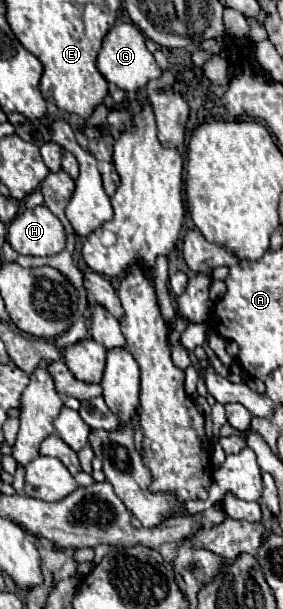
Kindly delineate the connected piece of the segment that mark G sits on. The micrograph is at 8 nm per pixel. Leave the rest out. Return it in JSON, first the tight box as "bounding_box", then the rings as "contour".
{"bounding_box":[97,22,161,92],"contour":[[[117,22],[107,32],[107,36],[103,40],[103,48],[97,58],[97,68],[105,76],[107,82],[113,82],[117,88],[123,88],[125,92],[141,90],[147,82],[157,80],[161,76],[161,68],[157,66],[153,54],[147,50],[141,30],[129,22]]]}

